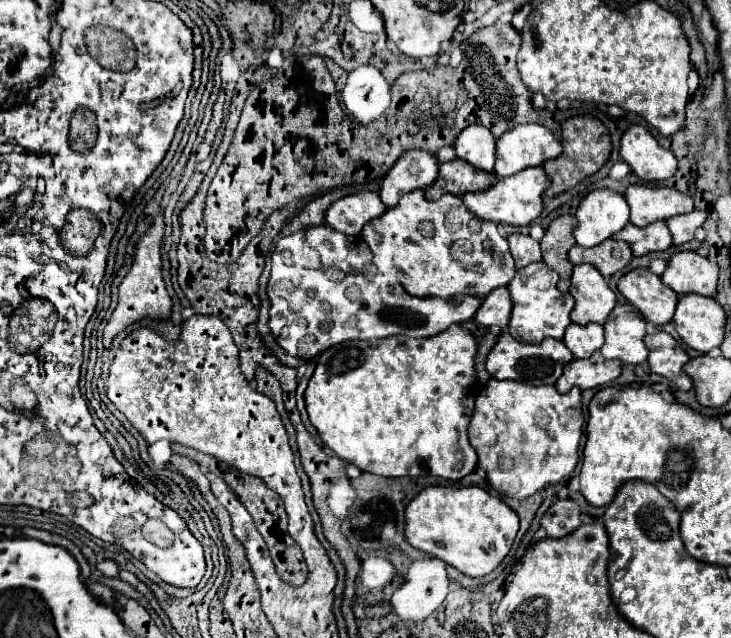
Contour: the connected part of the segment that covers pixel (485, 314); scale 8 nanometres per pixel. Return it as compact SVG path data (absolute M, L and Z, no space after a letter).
M497 288L497 292L491 292L473 316L473 320L479 326L499 326L501 330L509 324L509 312L511 312L511 300L507 288Z

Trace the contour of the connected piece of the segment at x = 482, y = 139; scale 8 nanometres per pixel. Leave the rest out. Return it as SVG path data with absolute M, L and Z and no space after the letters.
M471 124L457 136L455 144L457 158L469 162L475 168L481 168L485 172L493 172L495 164L495 136L485 128Z

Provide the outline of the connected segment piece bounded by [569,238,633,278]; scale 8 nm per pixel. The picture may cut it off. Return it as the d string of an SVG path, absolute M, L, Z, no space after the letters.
M605 240L601 246L593 248L581 248L573 246L569 250L569 262L571 264L591 264L595 266L605 278L613 276L617 270L625 268L629 260L633 258L631 248L627 242L617 242L617 240Z

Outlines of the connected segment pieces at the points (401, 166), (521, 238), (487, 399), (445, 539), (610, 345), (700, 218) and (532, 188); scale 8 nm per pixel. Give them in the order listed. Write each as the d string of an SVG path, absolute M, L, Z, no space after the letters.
M409 150L393 164L393 168L383 176L379 198L385 206L395 206L403 192L425 188L437 178L437 158L423 150Z
M511 234L507 240L509 240L509 248L511 248L511 254L515 258L517 268L525 268L527 264L541 260L539 242L533 240L531 236L527 236L527 234Z
M491 378L475 402L469 440L487 472L491 486L513 498L525 498L569 476L579 460L583 428L581 390L559 394L555 386L529 386L513 380Z
M427 486L421 490L405 508L405 540L425 552L431 558L439 558L445 564L457 568L461 574L471 578L481 578L493 572L501 560L509 554L513 538L519 530L517 514L497 496L491 496L479 486L451 488L451 486Z
M617 304L605 322L605 344L601 354L623 364L643 364L649 356L643 336L645 318L633 304Z
M693 210L689 214L677 214L677 216L669 218L669 220L665 220L667 228L669 228L671 236L673 236L673 244L679 246L679 244L685 244L685 242L693 240L695 230L705 222L705 218L707 218L705 212Z
M525 168L523 172L517 172L517 176L505 176L495 180L493 186L481 192L467 192L461 196L467 210L481 220L489 220L495 224L511 224L511 226L525 226L531 224L543 210L541 192L549 186L549 178L543 172L543 168Z

